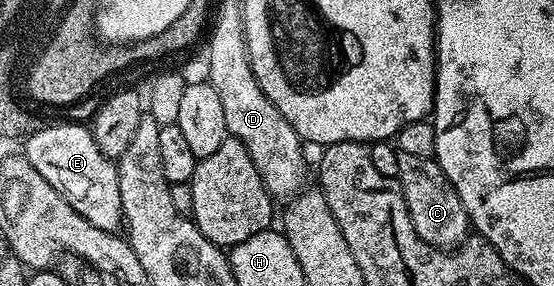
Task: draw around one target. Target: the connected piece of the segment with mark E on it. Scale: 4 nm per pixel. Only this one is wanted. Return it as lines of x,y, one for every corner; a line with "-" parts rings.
77,122
49,125
43,125
25,139
24,156
88,224
96,224
101,230
117,231
123,225
117,165
100,152
93,133
85,125

